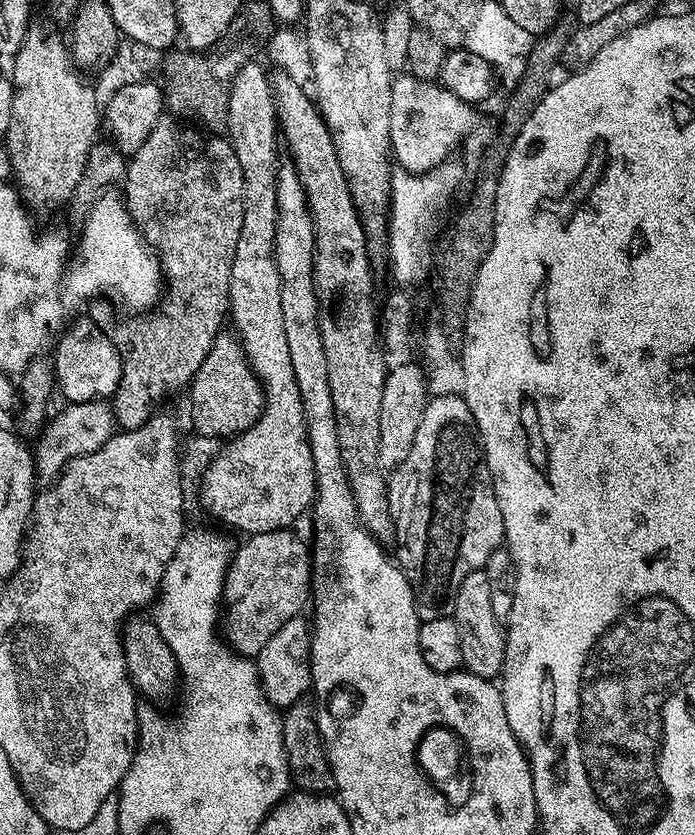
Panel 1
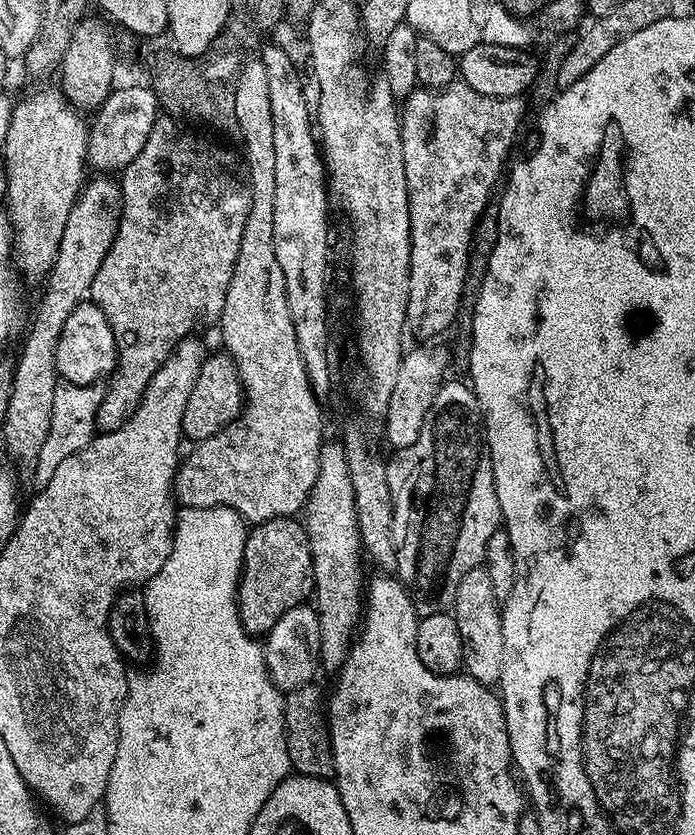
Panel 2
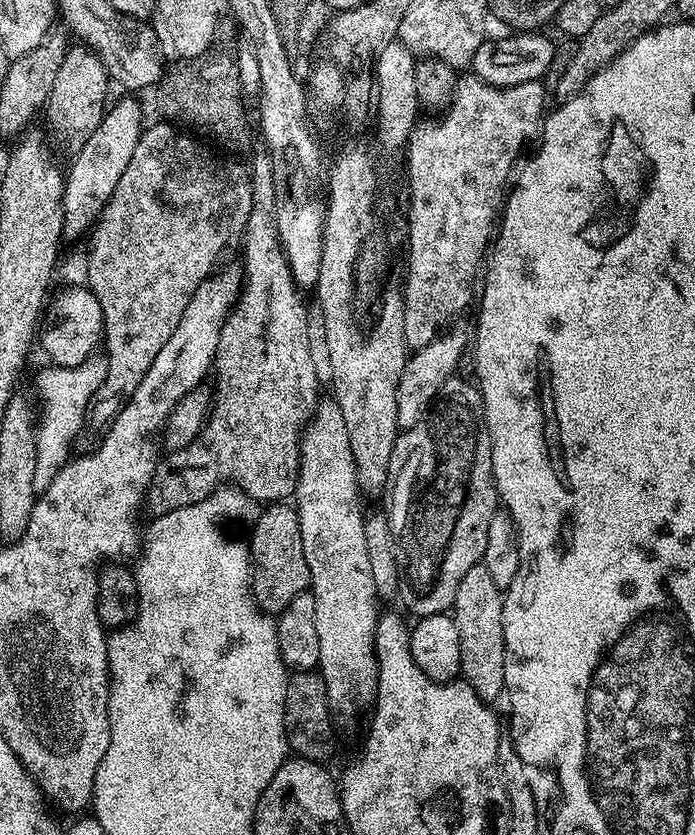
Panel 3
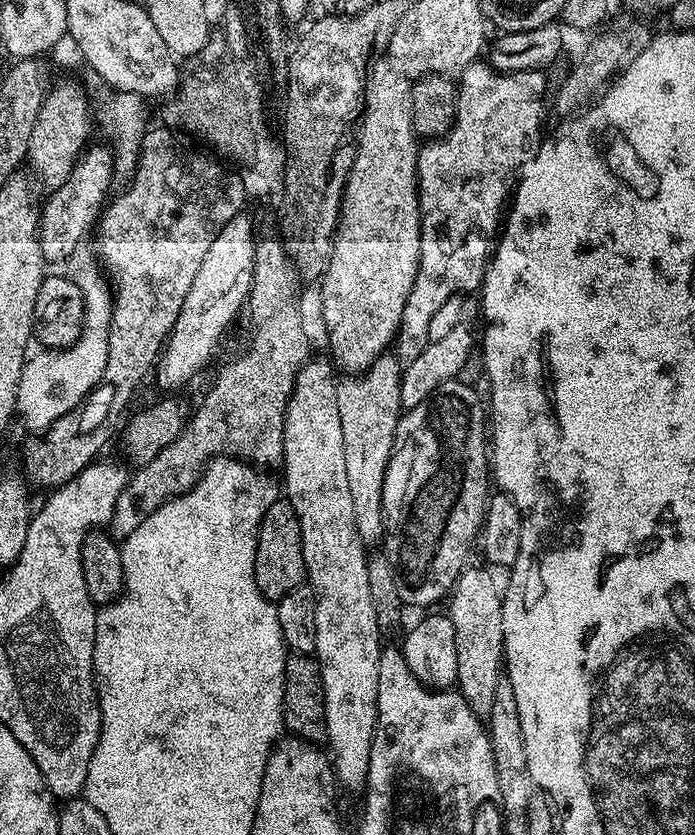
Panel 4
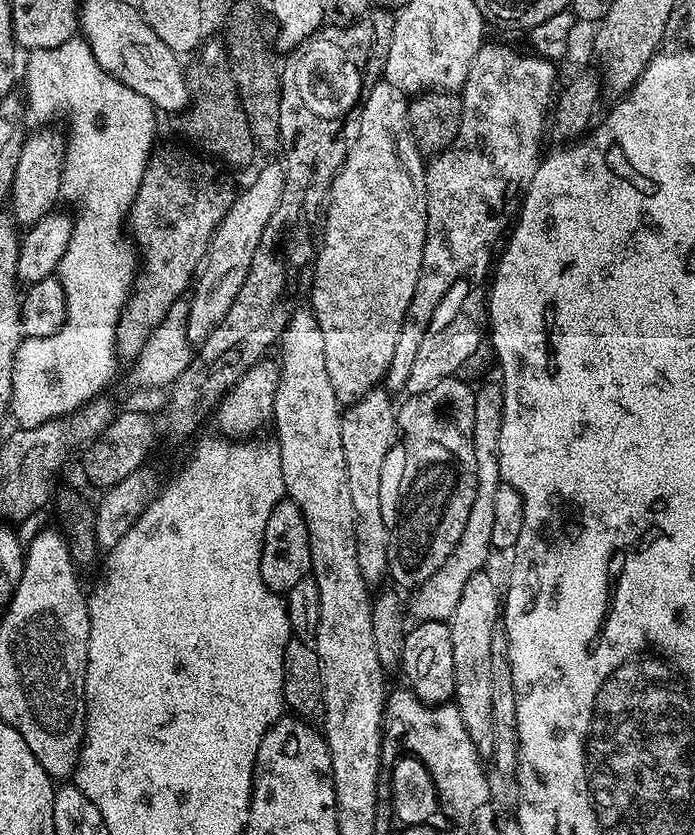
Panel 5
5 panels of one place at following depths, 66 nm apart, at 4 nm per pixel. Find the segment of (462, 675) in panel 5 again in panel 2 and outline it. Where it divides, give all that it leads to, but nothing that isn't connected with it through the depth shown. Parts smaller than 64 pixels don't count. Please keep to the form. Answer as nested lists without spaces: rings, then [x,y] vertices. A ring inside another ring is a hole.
[[[483,566],[470,570],[466,578],[458,586],[458,594],[454,605],[454,615],[458,622],[458,630],[464,647],[463,671],[473,676],[479,684],[495,685],[502,674],[502,608],[494,594],[494,586],[490,582],[490,574]]]

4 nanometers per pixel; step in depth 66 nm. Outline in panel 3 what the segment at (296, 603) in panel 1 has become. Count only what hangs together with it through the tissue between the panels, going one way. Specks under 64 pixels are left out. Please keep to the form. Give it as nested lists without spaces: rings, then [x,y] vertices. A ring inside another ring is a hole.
[[[272,502],[257,515],[250,528],[251,585],[260,611],[279,614],[303,592],[309,591],[312,579],[302,550],[302,526],[295,507],[288,502]]]

